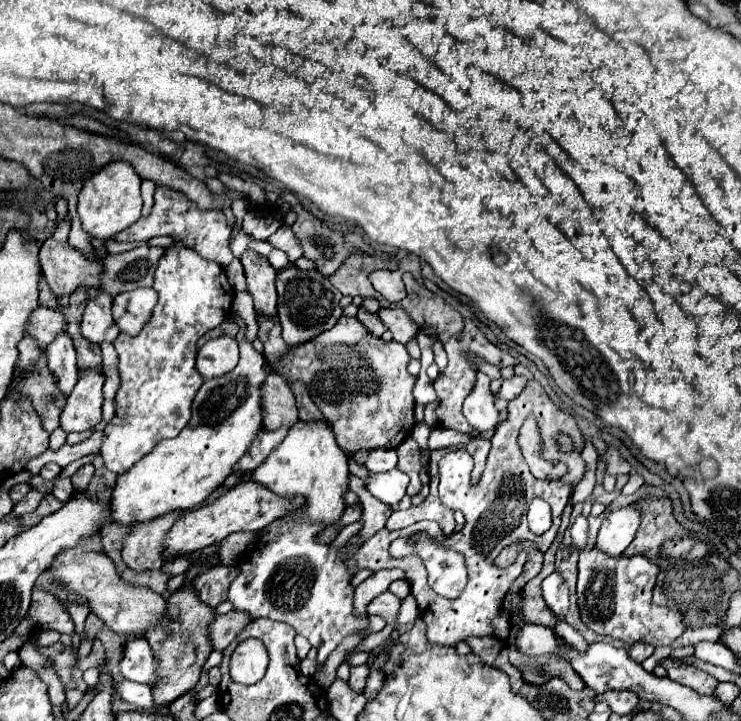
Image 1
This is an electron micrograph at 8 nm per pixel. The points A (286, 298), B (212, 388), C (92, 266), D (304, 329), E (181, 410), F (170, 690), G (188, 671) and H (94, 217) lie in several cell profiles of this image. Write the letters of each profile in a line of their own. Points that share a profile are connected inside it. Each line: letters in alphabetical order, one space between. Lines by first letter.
A D
B
C
E
F G
H

